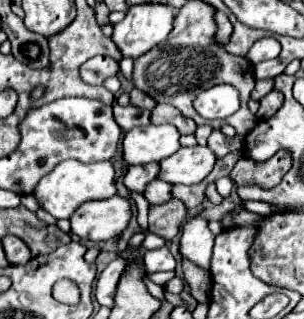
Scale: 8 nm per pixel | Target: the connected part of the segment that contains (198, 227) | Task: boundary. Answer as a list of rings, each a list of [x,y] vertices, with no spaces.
[[[193,216],[187,220],[179,240],[179,252],[183,258],[191,260],[199,268],[209,270],[211,254],[213,254],[213,234],[207,228],[207,220],[201,216]]]

